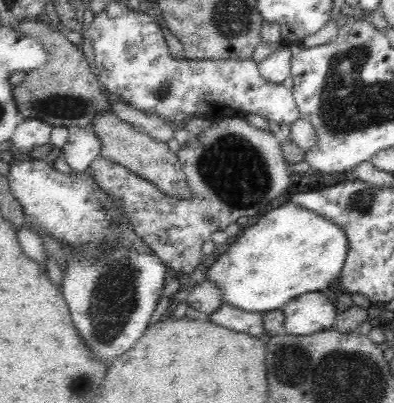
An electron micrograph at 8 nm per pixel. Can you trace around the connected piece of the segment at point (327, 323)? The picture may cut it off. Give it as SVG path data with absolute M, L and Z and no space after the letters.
M304 293L282 308L284 333L289 336L311 336L332 329L336 320L334 299L323 293Z

